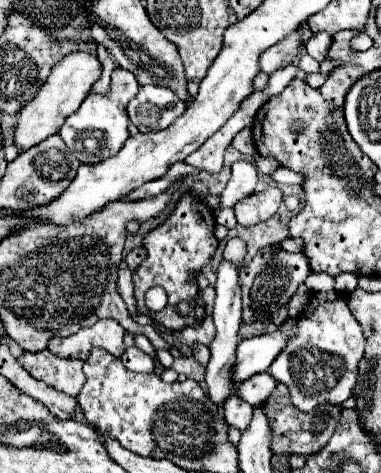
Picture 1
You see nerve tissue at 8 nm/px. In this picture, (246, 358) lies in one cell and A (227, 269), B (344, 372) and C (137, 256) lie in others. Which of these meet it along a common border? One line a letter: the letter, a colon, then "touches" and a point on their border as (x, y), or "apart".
A: touches (235, 362)
B: touches (286, 345)
C: apart

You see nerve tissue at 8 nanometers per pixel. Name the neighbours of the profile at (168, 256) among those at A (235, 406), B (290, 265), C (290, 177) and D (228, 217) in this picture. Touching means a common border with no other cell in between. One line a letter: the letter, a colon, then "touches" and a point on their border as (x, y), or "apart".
A: apart
B: apart
C: apart
D: touches (215, 216)

